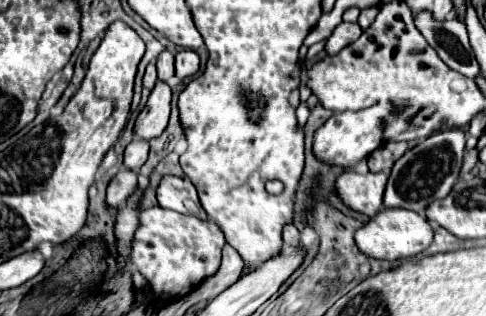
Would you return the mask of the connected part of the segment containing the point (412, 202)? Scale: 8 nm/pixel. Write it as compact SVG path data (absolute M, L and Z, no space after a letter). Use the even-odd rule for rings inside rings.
M450 130L428 136L426 140L418 142L414 148L406 150L406 154L398 158L392 166L384 192L384 206L424 212L430 202L444 198L452 190L456 176L460 172L464 144L466 144L466 134L462 130Z

